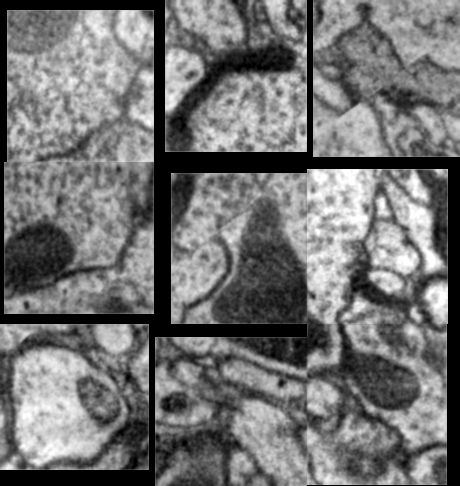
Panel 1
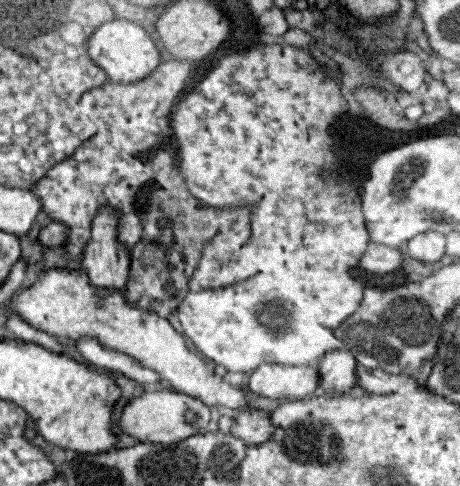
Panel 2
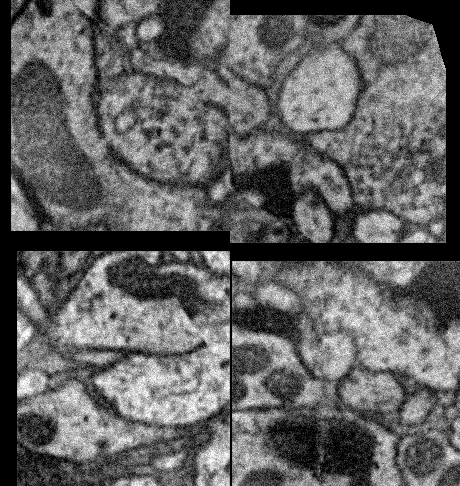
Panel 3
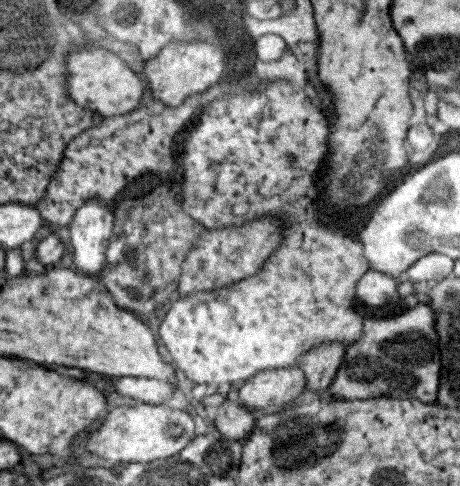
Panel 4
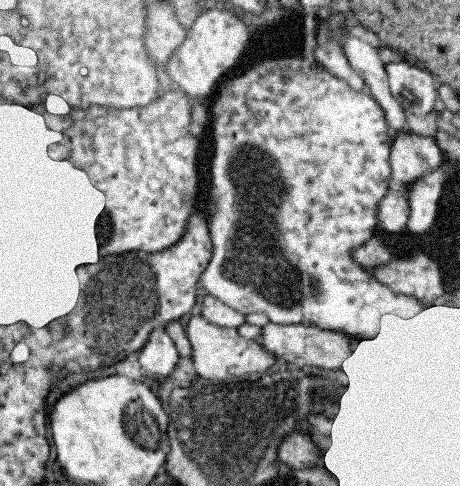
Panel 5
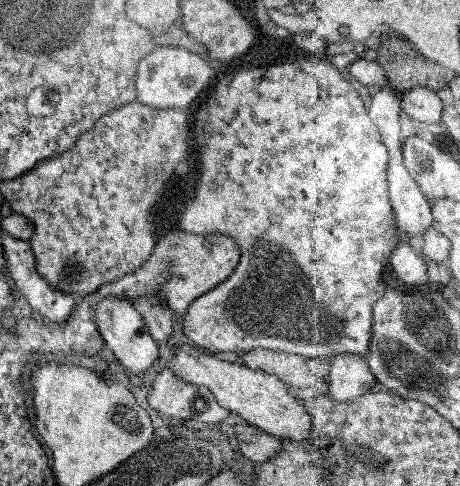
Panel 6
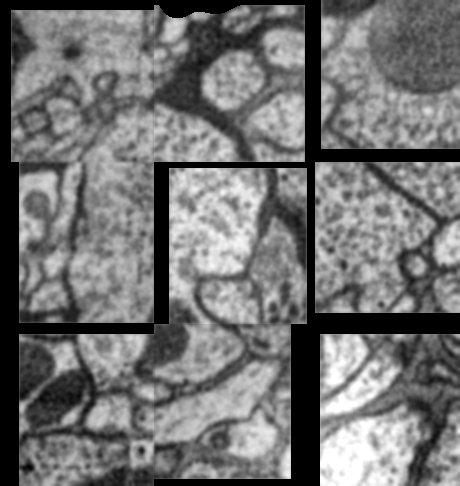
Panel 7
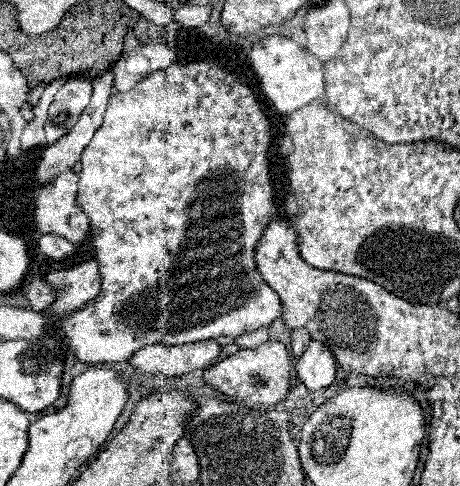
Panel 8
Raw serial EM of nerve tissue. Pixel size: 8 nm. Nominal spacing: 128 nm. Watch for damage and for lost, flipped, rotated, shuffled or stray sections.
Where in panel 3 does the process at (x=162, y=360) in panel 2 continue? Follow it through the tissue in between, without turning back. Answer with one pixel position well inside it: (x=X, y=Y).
(x=160, y=299)

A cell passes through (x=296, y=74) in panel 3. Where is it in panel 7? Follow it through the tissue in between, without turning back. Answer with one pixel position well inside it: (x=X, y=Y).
(x=287, y=120)

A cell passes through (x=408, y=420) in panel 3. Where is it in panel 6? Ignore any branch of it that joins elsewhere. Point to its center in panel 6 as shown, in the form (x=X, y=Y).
(x=256, y=446)

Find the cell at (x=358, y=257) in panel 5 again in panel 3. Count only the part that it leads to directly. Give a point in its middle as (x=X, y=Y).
(x=248, y=369)

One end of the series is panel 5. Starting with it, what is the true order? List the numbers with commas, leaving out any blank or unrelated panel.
5, 8, 1, 6, 7, 2, 4, 3

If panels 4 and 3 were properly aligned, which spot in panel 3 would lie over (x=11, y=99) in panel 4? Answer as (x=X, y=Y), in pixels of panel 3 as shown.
(x=391, y=113)

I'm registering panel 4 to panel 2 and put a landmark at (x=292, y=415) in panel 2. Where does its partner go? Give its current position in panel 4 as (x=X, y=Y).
(x=285, y=422)

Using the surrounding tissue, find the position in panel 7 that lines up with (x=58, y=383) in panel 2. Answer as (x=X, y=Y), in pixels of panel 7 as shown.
(x=393, y=430)

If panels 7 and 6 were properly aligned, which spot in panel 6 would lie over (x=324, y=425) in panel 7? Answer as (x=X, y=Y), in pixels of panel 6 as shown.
(x=116, y=369)

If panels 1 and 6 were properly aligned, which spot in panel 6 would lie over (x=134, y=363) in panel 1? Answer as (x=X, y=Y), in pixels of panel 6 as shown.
(x=170, y=392)

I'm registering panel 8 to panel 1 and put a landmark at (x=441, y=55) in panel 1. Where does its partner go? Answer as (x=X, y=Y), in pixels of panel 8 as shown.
(x=46, y=32)

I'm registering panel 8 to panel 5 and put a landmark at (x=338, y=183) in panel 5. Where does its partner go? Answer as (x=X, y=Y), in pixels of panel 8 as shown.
(x=135, y=199)

